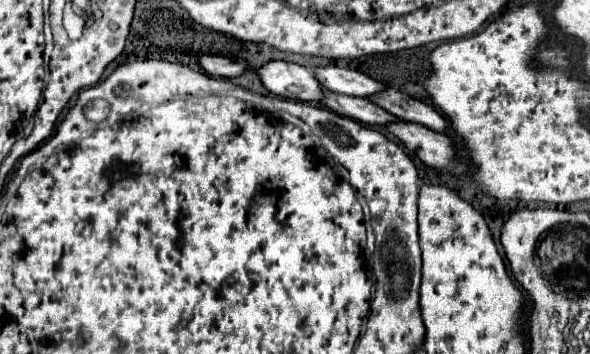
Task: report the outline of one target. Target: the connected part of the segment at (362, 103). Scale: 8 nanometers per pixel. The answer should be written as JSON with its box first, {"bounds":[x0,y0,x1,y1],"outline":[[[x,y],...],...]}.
{"bounds":[322,89,400,125],"outline":[[[326,89],[322,103],[328,109],[364,125],[388,125],[388,123],[400,121],[398,117],[392,117],[392,113],[388,113],[386,109],[380,109],[378,105],[372,105],[372,101],[364,97],[346,97]]]}

